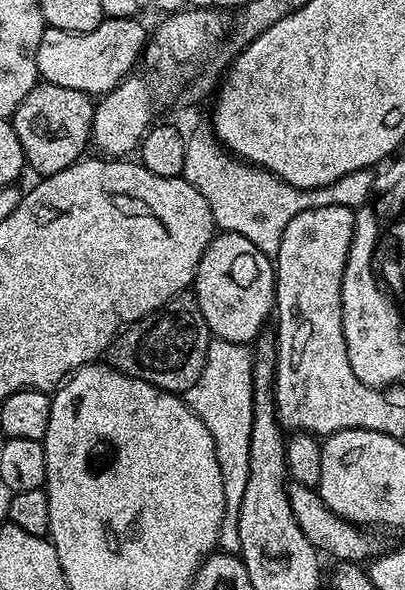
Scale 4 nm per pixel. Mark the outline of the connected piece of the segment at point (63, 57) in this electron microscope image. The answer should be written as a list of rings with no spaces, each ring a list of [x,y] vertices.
[[[105,17],[95,27],[95,31],[86,33],[68,33],[62,29],[45,28],[43,39],[39,39],[39,51],[37,52],[37,75],[44,84],[58,85],[59,87],[71,87],[71,91],[83,91],[90,95],[104,95],[110,93],[112,89],[134,72],[133,65],[142,60],[143,50],[147,44],[147,29],[140,25],[140,20],[132,17],[115,19]]]

